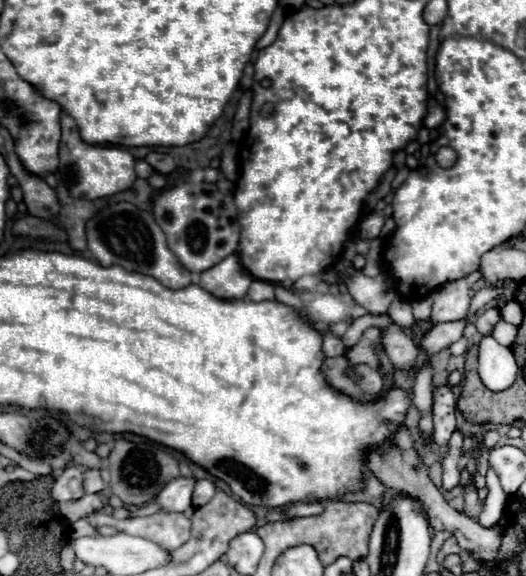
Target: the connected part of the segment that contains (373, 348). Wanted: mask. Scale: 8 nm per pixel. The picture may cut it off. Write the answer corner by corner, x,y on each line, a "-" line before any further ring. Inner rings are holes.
370,326
362,332
360,340
346,350
346,360
348,360
348,368
346,374
354,380
360,382
360,378
354,374
354,368
360,364
368,364
372,370
380,368
380,350
382,350
382,336
384,330
378,326

